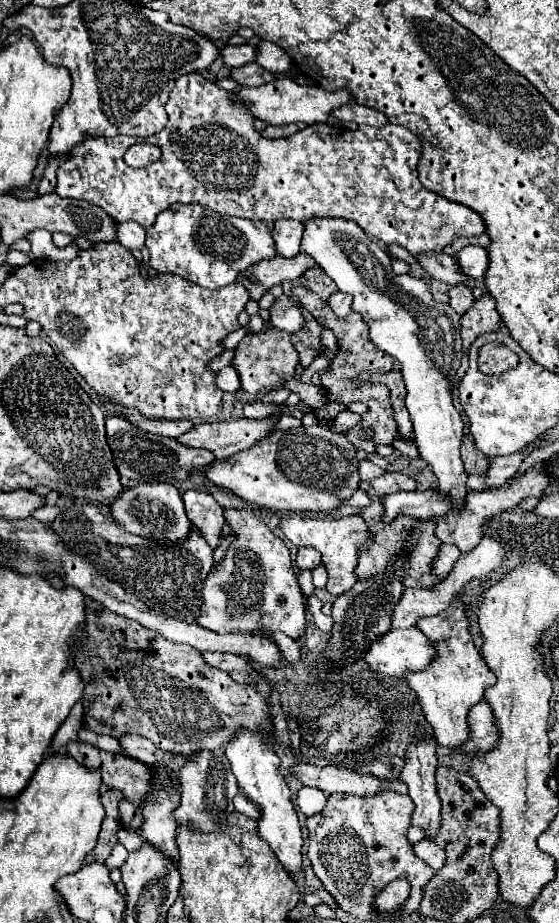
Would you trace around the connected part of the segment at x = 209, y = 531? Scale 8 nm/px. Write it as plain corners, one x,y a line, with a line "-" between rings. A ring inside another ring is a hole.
194,489
186,491
182,495
182,501
186,505
186,515
190,517
190,521
196,527
200,527
206,541
212,545
212,549
216,549
220,539
220,529
224,523
222,507
216,503
216,499
210,493

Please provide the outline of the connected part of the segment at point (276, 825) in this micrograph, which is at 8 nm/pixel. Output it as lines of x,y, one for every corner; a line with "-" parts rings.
248,731
236,735
236,739
226,747
226,757
232,765
240,789
252,803
258,805
258,811
262,811
262,817
258,819
258,835
262,835
262,839
270,845
270,849
290,875
294,871
300,871
304,839
292,805
292,793
286,785
284,775
280,773
280,757
274,753
274,749
270,749
270,745
264,745
258,735
254,737
254,733

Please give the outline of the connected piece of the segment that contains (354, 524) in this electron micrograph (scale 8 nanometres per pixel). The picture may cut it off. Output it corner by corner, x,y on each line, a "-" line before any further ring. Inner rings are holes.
352,515
352,517
340,517
340,519
300,519
300,517
290,517
290,519
282,519
282,531
284,535
296,545
310,545
314,549
318,549
322,553
322,563
328,569
328,585
326,589
332,595
340,595
346,589
350,589
358,579
356,579
356,565
358,565
358,557
360,551
366,549
366,545
370,543
370,529
366,525
366,521
360,515

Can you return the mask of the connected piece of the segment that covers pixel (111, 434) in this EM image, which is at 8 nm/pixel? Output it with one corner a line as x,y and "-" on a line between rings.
118,415
106,417
106,437
114,453
114,463
120,475
138,483
166,481
166,483
176,485
180,481
188,481
192,473
198,473
206,469
206,465
212,465
216,461
214,453
206,449
190,449
188,445
182,445
178,439
146,433
144,429
136,429
134,425
130,425
130,421

